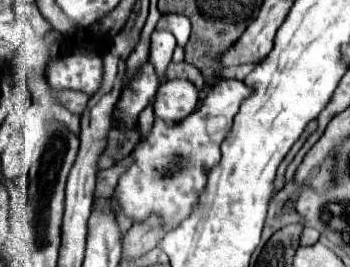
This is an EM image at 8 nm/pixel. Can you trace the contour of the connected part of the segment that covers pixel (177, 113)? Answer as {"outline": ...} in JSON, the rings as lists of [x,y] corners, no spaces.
{"outline":[[[173,79],[159,85],[153,101],[153,111],[155,117],[163,119],[165,123],[175,123],[191,115],[197,109],[197,101],[199,101],[199,91],[195,89],[193,83],[183,79]]]}

